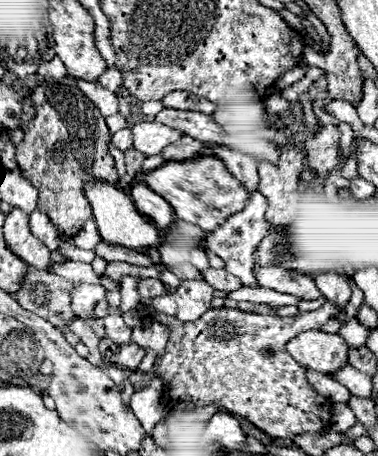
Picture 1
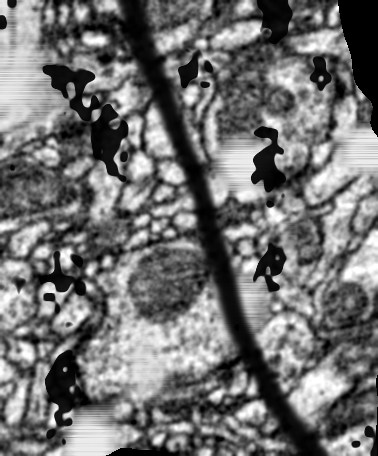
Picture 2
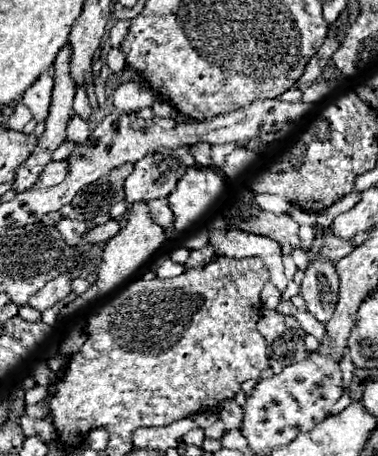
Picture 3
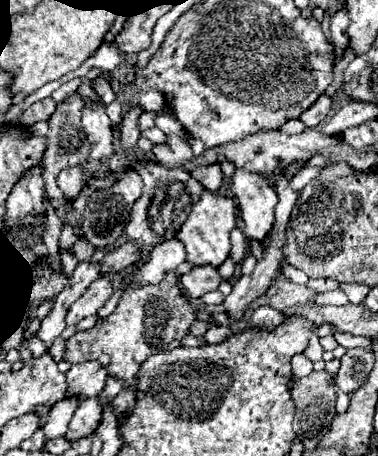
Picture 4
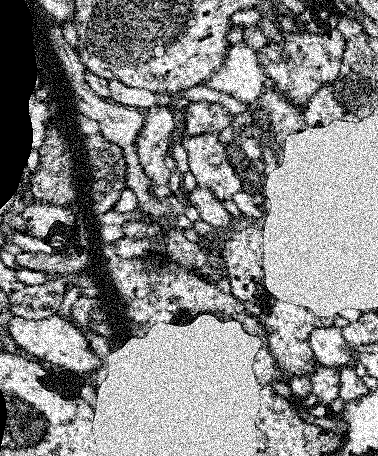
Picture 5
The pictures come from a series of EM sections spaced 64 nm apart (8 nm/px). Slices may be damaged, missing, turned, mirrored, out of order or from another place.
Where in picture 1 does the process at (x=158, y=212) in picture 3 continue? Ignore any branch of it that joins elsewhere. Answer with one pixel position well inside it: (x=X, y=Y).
(x=245, y=168)

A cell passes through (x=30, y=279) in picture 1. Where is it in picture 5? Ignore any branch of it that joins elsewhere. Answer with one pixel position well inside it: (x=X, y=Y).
(x=95, y=314)

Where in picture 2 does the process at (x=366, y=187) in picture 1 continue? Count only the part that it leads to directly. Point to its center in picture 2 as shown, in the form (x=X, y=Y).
(x=47, y=156)

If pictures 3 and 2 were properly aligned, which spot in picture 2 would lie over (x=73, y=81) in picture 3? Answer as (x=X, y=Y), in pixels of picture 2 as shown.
(x=37, y=24)

